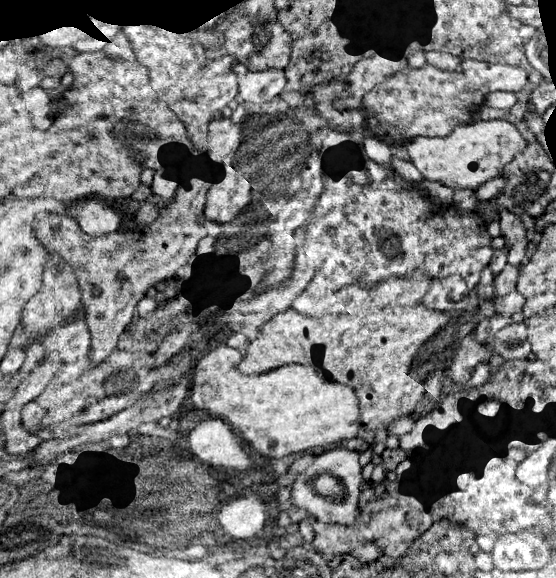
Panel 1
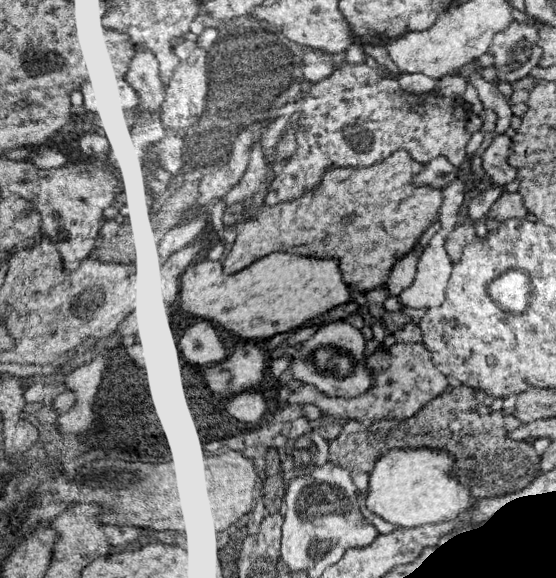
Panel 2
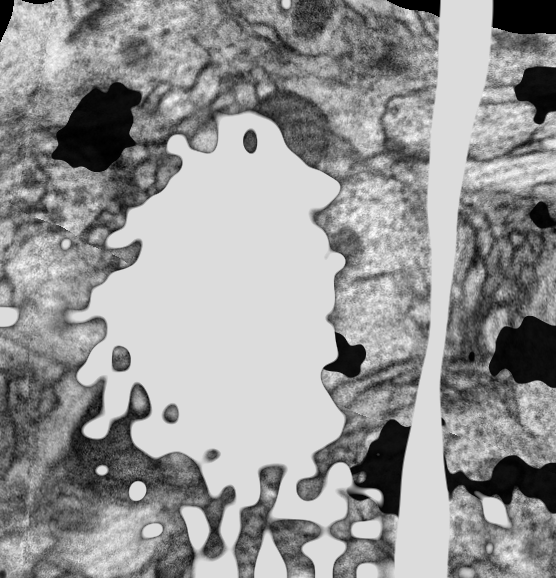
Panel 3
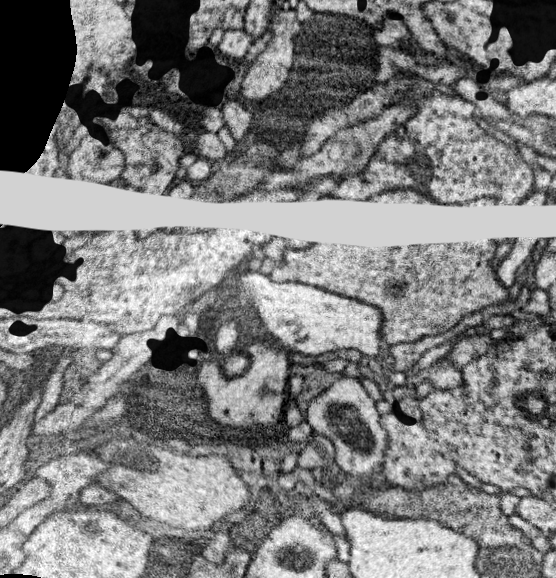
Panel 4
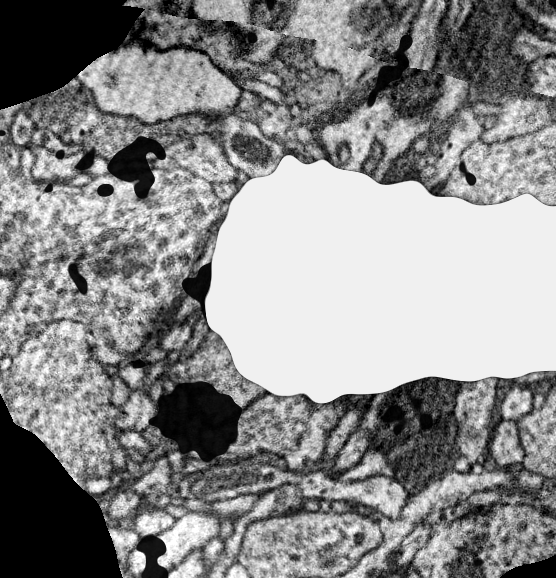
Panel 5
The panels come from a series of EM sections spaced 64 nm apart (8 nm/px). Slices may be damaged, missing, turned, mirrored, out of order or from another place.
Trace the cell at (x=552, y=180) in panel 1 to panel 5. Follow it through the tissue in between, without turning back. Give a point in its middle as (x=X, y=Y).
(x=150, y=522)

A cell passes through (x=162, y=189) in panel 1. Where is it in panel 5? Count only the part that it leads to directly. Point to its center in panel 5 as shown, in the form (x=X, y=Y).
(x=516, y=401)

